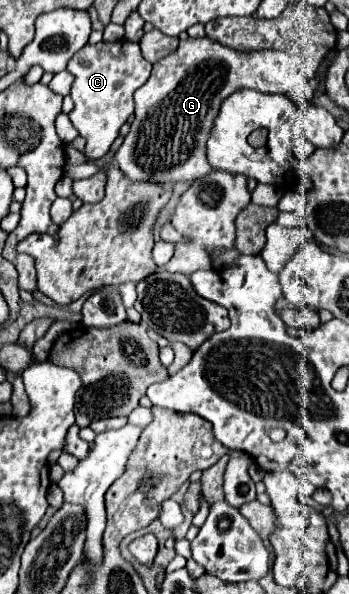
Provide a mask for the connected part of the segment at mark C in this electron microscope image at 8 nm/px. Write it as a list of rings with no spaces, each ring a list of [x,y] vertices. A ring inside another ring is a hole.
[[[132,40],[118,42],[98,42],[82,46],[68,62],[68,72],[74,74],[74,84],[70,96],[74,100],[74,110],[68,114],[74,128],[80,136],[86,138],[86,156],[96,160],[102,158],[114,138],[118,136],[120,126],[134,112],[132,94],[148,80],[152,64],[144,60],[140,52],[140,44]]]

